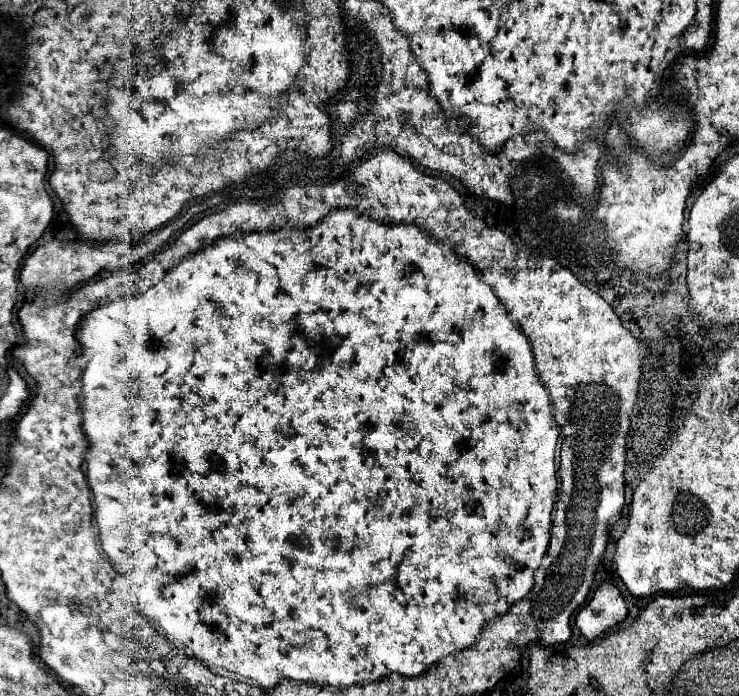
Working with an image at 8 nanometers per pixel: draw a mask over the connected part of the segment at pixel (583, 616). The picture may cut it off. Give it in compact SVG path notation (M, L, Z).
M603 582L587 606L583 606L577 614L577 628L587 640L595 640L597 636L611 630L615 624L625 620L627 606L617 586L611 582Z

